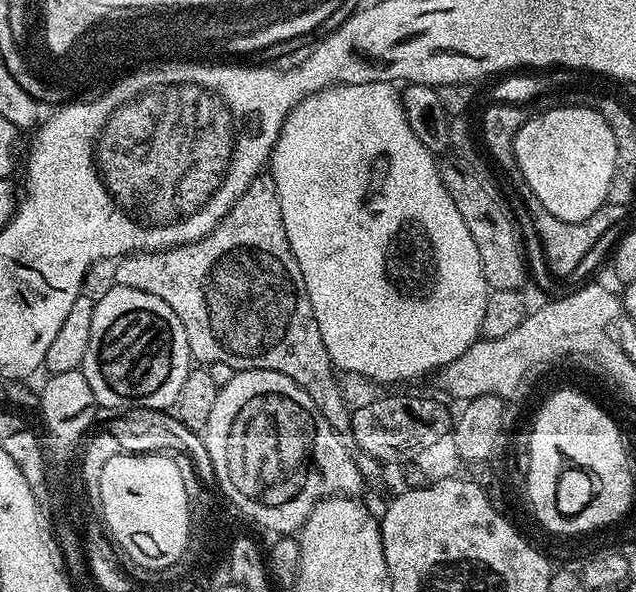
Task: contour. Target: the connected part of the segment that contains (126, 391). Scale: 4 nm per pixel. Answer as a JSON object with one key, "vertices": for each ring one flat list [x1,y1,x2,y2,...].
{"vertices":[[117,285,110,289,98,295,95,303,93,328,89,331,89,352,85,352,81,367,85,380,89,380,95,400,108,404,110,408,121,406,119,408,170,411,177,400,177,392,181,392,181,384,185,384,185,376,193,369,185,324,177,320,177,312,173,312,165,300,157,300,157,296,149,296,149,292]]}

